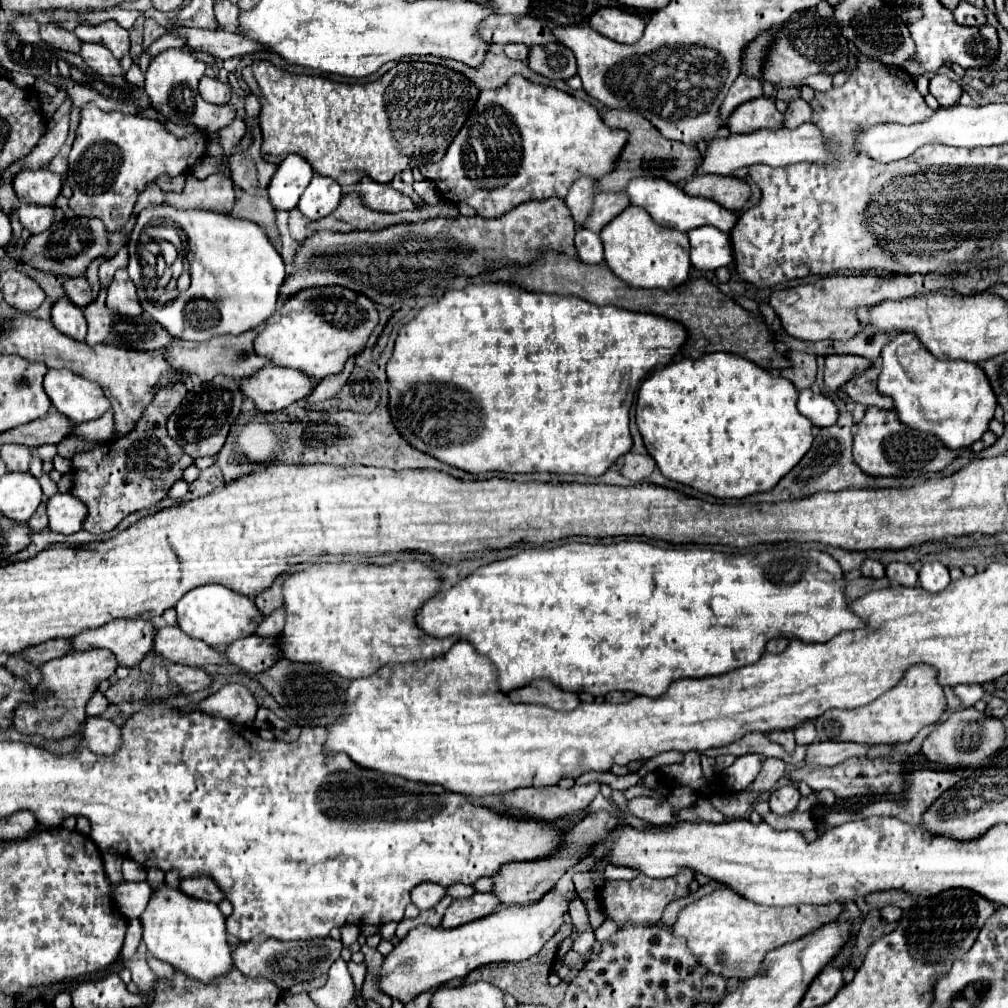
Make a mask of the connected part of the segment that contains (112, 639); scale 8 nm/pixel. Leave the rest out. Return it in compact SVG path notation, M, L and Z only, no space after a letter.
M148 620L108 622L104 626L84 630L72 638L72 650L106 648L116 656L120 666L132 668L152 650L154 626Z

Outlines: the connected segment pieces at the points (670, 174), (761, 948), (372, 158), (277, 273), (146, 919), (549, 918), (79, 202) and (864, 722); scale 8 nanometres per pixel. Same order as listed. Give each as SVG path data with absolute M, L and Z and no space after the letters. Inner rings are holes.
M608 110L602 114L602 122L610 128L622 128L628 132L628 148L624 148L614 164L614 170L600 178L594 186L596 192L622 192L624 186L638 176L644 178L662 178L670 184L682 184L698 172L700 166L700 152L698 148L684 146L676 140L666 140L644 116L626 110Z
M720 888L712 894L698 898L696 902L684 906L672 926L674 936L682 936L698 960L700 966L712 970L714 974L724 974L724 978L740 976L750 978L760 972L760 964L766 952L812 932L816 926L832 922L838 918L842 906L838 902L830 904L796 904L786 908L762 906L746 900L732 888Z
M254 62L252 66L244 68L242 70L242 78L250 92L254 96L258 96L260 100L260 128L262 128L262 136L264 136L264 142L262 142L262 156L264 160L268 160L270 164L280 164L288 154L298 154L302 158L308 160L308 164L312 166L312 170L320 176L330 176L334 178L342 188L346 188L346 174L366 174L368 178L372 178L374 182L380 182L380 184L390 184L392 178L404 170L412 170L412 168L420 168L428 162L438 162L444 152L448 150L448 146L452 144L452 140L456 138L456 134L460 132L460 128L464 126L466 122L466 116L470 114L470 110L474 108L478 96L480 96L480 90L460 72L448 68L448 66L434 66L430 62L400 62L396 64L390 72L386 72L382 78L378 78L376 82L370 82L370 84L340 84L340 82L332 82L328 78L322 78L322 76L296 76L296 74L290 74L290 72L284 72L284 70L278 70L274 68L270 62ZM392 84L392 118L388 118L388 112L386 112L386 88Z
M154 206L154 208L146 208L138 214L136 226L130 234L130 238L138 238L140 230L144 230L150 220L154 218L162 218L162 220L172 220L178 228L182 228L188 236L188 262L190 262L190 278L192 284L186 292L180 292L172 302L166 302L160 308L152 308L152 302L146 298L142 300L146 312L158 322L162 324L170 336L180 338L180 340L208 340L214 336L222 336L222 334L242 334L244 330L252 330L258 324L266 322L274 312L276 312L276 300L278 300L278 288L284 282L284 262L280 258L280 254L274 250L274 246L270 244L270 240L266 238L266 234L260 230L258 224L248 222L248 220L236 220L224 214L216 214L216 212L200 212L200 210L176 210L172 206ZM204 302L214 302L220 306L216 308L218 312L206 312L210 308L202 308L200 304Z
M162 886L152 894L152 900L140 920L144 926L144 944L148 954L168 962L174 970L186 974L188 978L210 984L234 968L232 946L228 944L226 934L226 918L216 904L200 902L180 894L178 888L172 890Z
M593 855L583 858L560 878L556 890L550 890L538 904L530 908L498 908L496 912L476 922L458 926L456 930L444 930L442 926L418 926L410 930L408 936L388 956L384 956L378 980L380 990L390 998L410 1002L414 996L450 980L460 980L484 964L526 960L528 956L536 954L542 944L562 926L562 916L568 912L568 900L574 896L572 874L589 871L596 862Z
M86 104L80 110L80 126L68 158L70 168L66 182L74 190L70 208L78 216L100 218L108 232L116 232L130 220L134 202L144 186L160 174L176 176L192 166L194 148L198 160L206 148L206 138L202 132L176 138L156 120L136 114L104 112L94 104Z
M926 664L910 666L898 686L876 698L872 704L852 710L828 710L814 720L818 740L862 742L862 744L896 744L912 740L924 726L934 724L944 712L946 700L942 686L936 682L936 670Z

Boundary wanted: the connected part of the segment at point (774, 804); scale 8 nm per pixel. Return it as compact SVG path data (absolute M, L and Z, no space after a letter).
M786 782L786 784L780 784L772 790L768 802L770 802L770 810L774 814L790 814L790 812L796 810L798 800L800 800L798 786Z

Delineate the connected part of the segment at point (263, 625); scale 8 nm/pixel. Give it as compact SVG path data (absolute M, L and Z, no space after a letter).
M278 608L278 610L274 610L272 614L264 616L262 620L264 620L264 622L260 622L260 624L258 624L256 634L258 634L258 636L262 636L262 638L278 636L278 634L280 634L280 630L284 628L284 610L282 610L282 608Z

